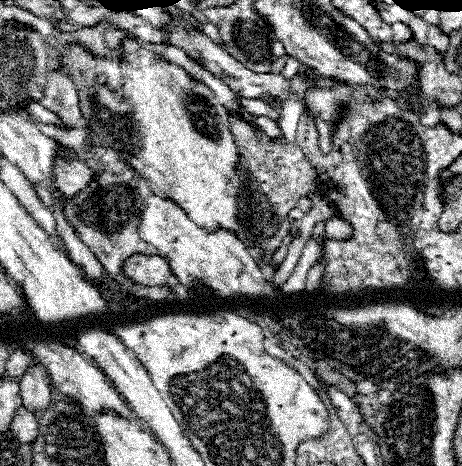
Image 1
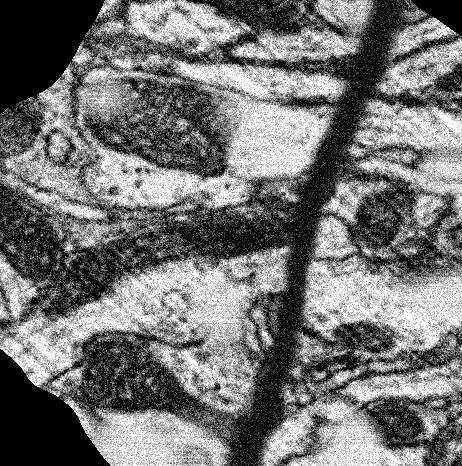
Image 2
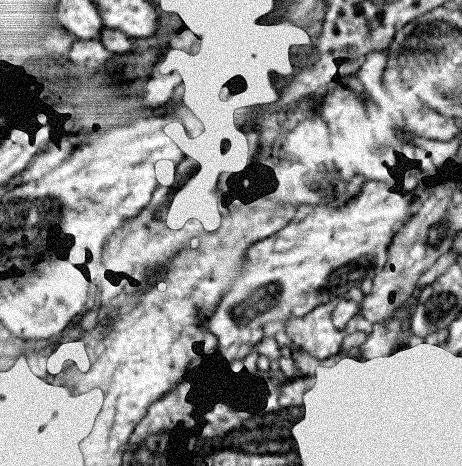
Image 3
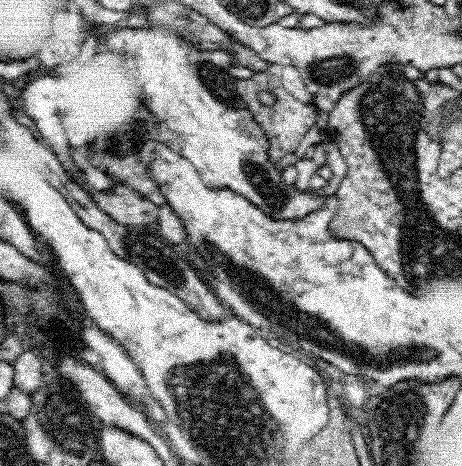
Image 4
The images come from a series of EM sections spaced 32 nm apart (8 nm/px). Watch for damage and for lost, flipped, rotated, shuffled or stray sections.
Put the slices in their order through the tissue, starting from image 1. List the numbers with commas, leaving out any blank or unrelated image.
1, 2, 4, 3

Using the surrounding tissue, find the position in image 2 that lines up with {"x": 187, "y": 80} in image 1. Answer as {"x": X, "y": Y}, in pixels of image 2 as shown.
{"x": 412, "y": 350}

